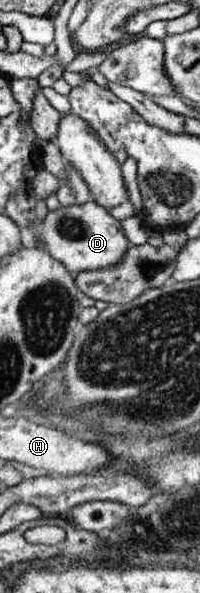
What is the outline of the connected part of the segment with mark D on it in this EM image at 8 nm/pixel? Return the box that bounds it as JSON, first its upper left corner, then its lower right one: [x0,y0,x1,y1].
[30,199,130,277]

